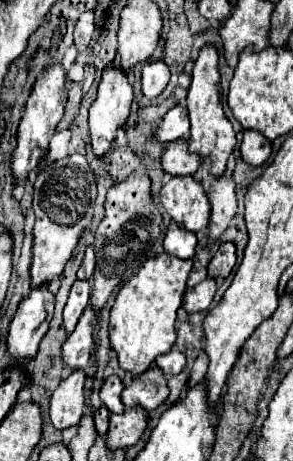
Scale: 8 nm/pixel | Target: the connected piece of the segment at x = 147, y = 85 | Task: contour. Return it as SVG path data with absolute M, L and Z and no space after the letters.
M148 61L142 69L142 93L148 99L158 97L170 81L170 69L164 61Z

